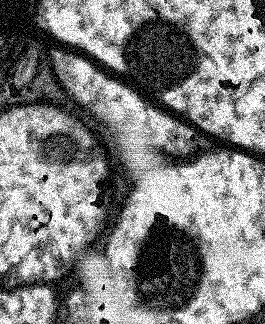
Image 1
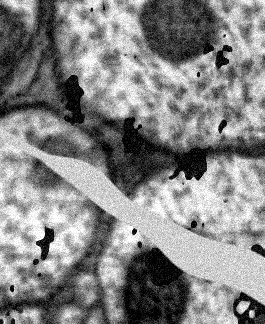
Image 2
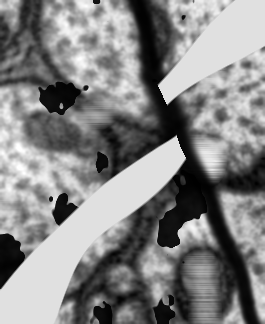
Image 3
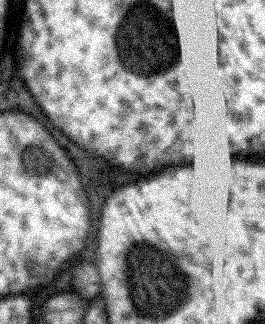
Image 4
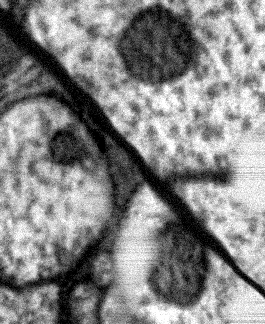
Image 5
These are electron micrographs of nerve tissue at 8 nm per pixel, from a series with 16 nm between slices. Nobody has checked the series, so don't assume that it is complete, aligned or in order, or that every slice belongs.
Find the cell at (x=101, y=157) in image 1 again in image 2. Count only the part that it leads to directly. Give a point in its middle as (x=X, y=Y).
(x=24, y=217)

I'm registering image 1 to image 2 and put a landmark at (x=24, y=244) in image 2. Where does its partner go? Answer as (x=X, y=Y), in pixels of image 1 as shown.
(x=42, y=215)

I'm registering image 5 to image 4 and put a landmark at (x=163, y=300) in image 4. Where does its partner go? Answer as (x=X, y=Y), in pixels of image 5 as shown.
(x=187, y=287)

